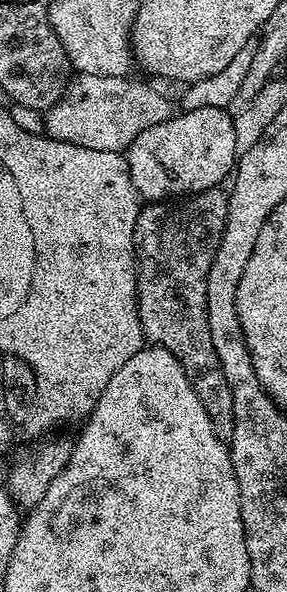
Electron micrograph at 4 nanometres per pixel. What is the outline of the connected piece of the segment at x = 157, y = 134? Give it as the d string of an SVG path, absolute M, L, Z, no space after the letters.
M195 107L192 111L182 111L172 115L169 121L161 121L161 125L149 125L149 129L139 131L130 140L131 148L126 148L133 185L144 200L162 201L219 187L237 166L240 152L237 149L237 133L232 112L223 107Z

